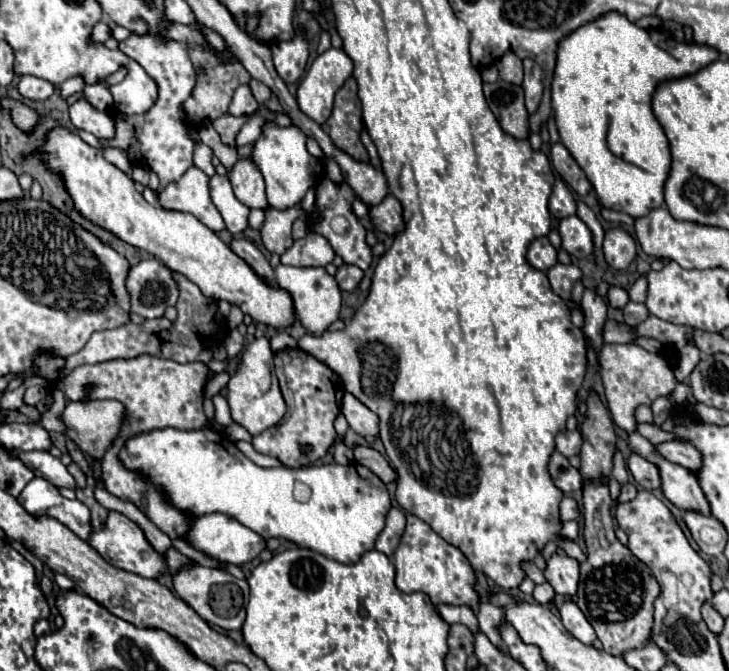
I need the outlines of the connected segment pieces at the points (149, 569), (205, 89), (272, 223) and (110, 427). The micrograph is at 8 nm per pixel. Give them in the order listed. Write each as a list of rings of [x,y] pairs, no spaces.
[[[117,511],[109,513],[104,528],[99,533],[91,533],[89,539],[87,539],[87,543],[105,561],[109,561],[113,567],[121,567],[123,571],[129,571],[129,573],[135,573],[135,575],[141,575],[141,577],[147,577],[147,579],[155,579],[161,573],[173,573],[179,565],[183,565],[187,561],[187,557],[183,557],[177,549],[169,549],[167,557],[161,557],[149,545],[149,541],[145,539],[143,531],[139,531],[139,527],[131,519],[127,519],[125,515],[121,515]]]
[[[167,23],[163,31],[165,31],[165,35],[167,35],[169,39],[187,43],[187,45],[189,45],[189,51],[191,51],[191,57],[193,57],[193,61],[195,61],[195,65],[197,65],[197,69],[203,71],[203,73],[199,73],[199,77],[197,77],[197,85],[195,85],[195,89],[193,89],[193,95],[183,103],[183,109],[185,109],[185,113],[187,113],[189,123],[193,123],[193,125],[203,125],[203,123],[207,121],[205,117],[209,117],[209,121],[215,121],[217,117],[221,117],[223,113],[227,113],[227,107],[229,107],[231,97],[233,97],[233,91],[235,91],[239,85],[251,81],[251,75],[245,71],[245,67],[241,67],[241,63],[229,63],[225,57],[223,57],[223,59],[217,59],[215,55],[207,53],[207,51],[203,49],[203,37],[201,37],[201,33],[199,33],[199,25],[187,27],[187,25],[181,25],[181,23]]]
[[[299,205],[289,207],[289,209],[275,209],[267,207],[265,209],[265,223],[261,227],[261,241],[269,253],[285,253],[293,239],[291,239],[291,225],[295,219],[303,217],[307,211]]]
[[[69,401],[61,413],[65,435],[93,459],[101,459],[119,431],[123,417],[119,401]]]

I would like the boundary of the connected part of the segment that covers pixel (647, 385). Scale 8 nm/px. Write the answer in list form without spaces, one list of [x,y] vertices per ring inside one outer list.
[[[635,343],[627,345],[605,345],[599,353],[599,365],[601,365],[601,379],[605,387],[605,397],[611,409],[613,421],[625,429],[635,431],[635,417],[633,411],[637,405],[651,405],[657,397],[669,397],[671,403],[677,403],[677,407],[683,407],[690,397],[690,387],[686,381],[679,381],[665,357],[659,353],[649,353],[643,347]]]

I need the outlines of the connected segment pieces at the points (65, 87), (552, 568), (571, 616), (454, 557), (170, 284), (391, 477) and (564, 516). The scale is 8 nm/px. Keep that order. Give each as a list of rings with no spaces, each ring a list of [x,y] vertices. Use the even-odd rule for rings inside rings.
[[[69,77],[69,79],[61,85],[61,95],[63,95],[63,97],[69,97],[69,95],[73,95],[73,93],[79,93],[83,87],[85,87],[85,79],[81,79],[81,77]]]
[[[553,553],[547,559],[547,567],[543,573],[545,573],[545,579],[553,585],[555,593],[561,593],[565,597],[571,597],[577,593],[577,583],[579,583],[577,559],[569,557],[569,555]]]
[[[565,601],[559,607],[559,617],[561,617],[561,623],[565,625],[565,629],[573,637],[577,637],[581,643],[591,645],[595,641],[595,631],[591,627],[591,623],[585,619],[585,615],[581,613],[581,609],[573,601]]]
[[[407,515],[407,527],[403,531],[403,537],[393,553],[393,563],[395,563],[395,585],[403,593],[413,593],[413,591],[423,591],[431,597],[435,605],[439,603],[449,603],[449,605],[471,605],[473,611],[477,611],[479,597],[473,591],[475,575],[473,567],[465,559],[465,555],[443,541],[425,521],[417,519],[415,515]]]
[[[155,257],[131,267],[127,289],[131,293],[131,311],[147,319],[165,317],[165,309],[175,307],[179,299],[173,273]]]
[[[355,447],[355,461],[371,469],[383,483],[397,483],[397,471],[373,447]]]
[[[563,497],[561,501],[561,507],[559,507],[559,519],[561,523],[565,521],[573,521],[579,517],[579,507],[577,507],[577,501],[571,499],[571,497]]]

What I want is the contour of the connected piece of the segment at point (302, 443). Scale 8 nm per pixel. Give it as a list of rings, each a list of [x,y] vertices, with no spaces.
[[[287,349],[275,353],[275,375],[287,403],[287,413],[281,423],[265,429],[253,437],[253,447],[269,457],[279,459],[285,467],[299,469],[323,459],[335,441],[335,419],[341,413],[343,383],[325,363],[301,349]]]

